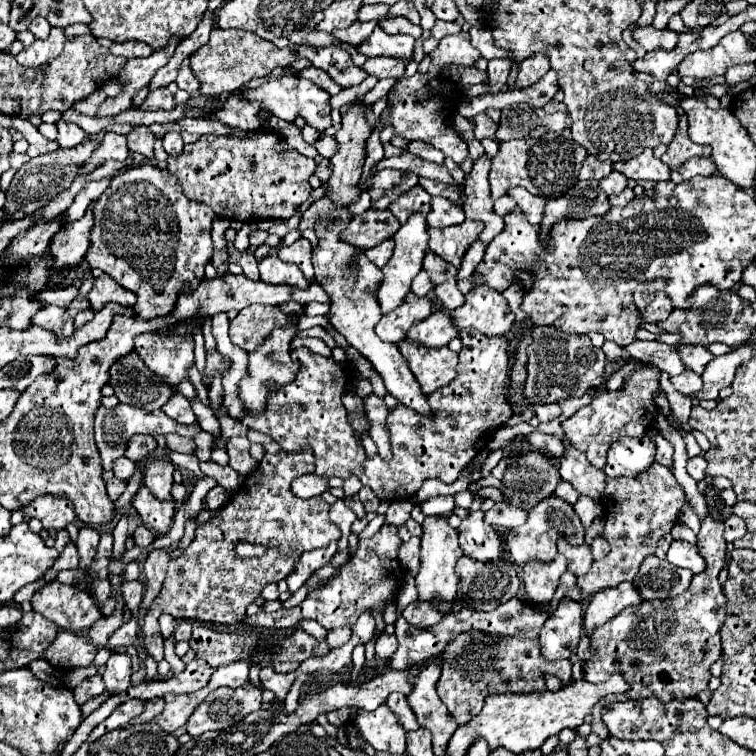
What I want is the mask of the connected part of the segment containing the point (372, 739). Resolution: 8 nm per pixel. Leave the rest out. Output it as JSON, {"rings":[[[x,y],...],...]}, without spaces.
{"rings":[[[386,704],[378,706],[374,712],[358,712],[352,718],[352,724],[358,728],[358,734],[374,746],[378,752],[404,754],[406,738],[404,728],[398,724],[394,712]]]}

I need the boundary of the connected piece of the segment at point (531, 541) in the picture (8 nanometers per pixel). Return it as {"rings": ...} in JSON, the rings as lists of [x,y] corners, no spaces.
{"rings":[[[550,496],[546,500],[542,500],[538,506],[534,506],[528,512],[528,518],[522,526],[512,528],[506,536],[506,548],[510,552],[510,556],[514,558],[516,564],[524,564],[526,560],[552,560],[558,550],[556,550],[556,540],[564,536],[570,544],[582,544],[584,542],[584,526],[580,524],[580,518],[576,516],[574,508],[564,502],[558,496]]]}

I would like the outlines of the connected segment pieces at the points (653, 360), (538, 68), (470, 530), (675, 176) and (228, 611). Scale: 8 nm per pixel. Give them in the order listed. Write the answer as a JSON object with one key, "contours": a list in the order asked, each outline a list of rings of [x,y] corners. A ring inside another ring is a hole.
{"contours":[[[[634,340],[626,350],[632,358],[636,358],[640,362],[654,364],[656,368],[660,368],[668,376],[676,376],[676,374],[682,374],[686,370],[686,368],[682,368],[682,360],[678,360],[674,346],[666,346],[662,342]]],[[[534,54],[518,64],[518,78],[516,88],[528,88],[536,80],[540,80],[550,70],[550,60],[544,54]]],[[[476,510],[458,526],[460,548],[464,556],[474,560],[496,560],[502,556],[502,542],[494,528],[484,520],[484,512]]],[[[690,158],[680,168],[670,168],[670,180],[672,182],[684,182],[692,176],[712,176],[714,174],[714,162],[710,158]]],[[[248,430],[246,438],[264,448],[264,458],[258,462],[256,470],[244,476],[242,486],[230,496],[230,502],[216,510],[208,522],[198,526],[196,538],[184,554],[168,562],[162,590],[144,616],[142,636],[146,650],[156,662],[164,658],[164,638],[158,628],[160,614],[210,624],[236,624],[246,616],[246,606],[260,596],[266,584],[278,584],[294,570],[302,552],[326,548],[330,540],[342,536],[340,528],[328,518],[330,506],[320,496],[300,500],[290,492],[294,478],[314,472],[312,450],[302,448],[298,452],[286,452],[270,440],[270,436],[262,436],[254,430]],[[238,542],[262,544],[266,552],[262,558],[240,558],[234,552]]]]}

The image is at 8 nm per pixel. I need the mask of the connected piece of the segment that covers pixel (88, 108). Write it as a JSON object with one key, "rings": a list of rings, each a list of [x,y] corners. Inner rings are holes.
{"rings":[[[98,90],[98,92],[94,92],[94,94],[90,94],[90,98],[86,98],[86,100],[80,100],[78,104],[74,104],[74,108],[78,110],[78,112],[82,112],[82,114],[94,114],[96,110],[98,110],[98,106],[102,104],[106,100],[106,94],[104,94],[104,90]]]}

